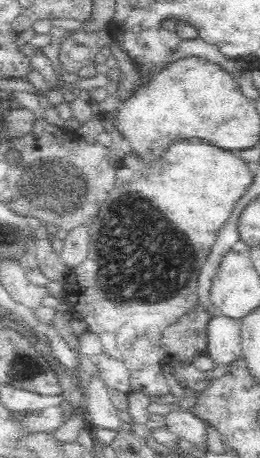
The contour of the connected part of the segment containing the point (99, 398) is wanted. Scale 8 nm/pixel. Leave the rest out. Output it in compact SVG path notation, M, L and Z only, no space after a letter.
M91 376L84 413L94 430L102 427L121 433L122 421L118 419L118 410L112 405L110 391L99 376Z

